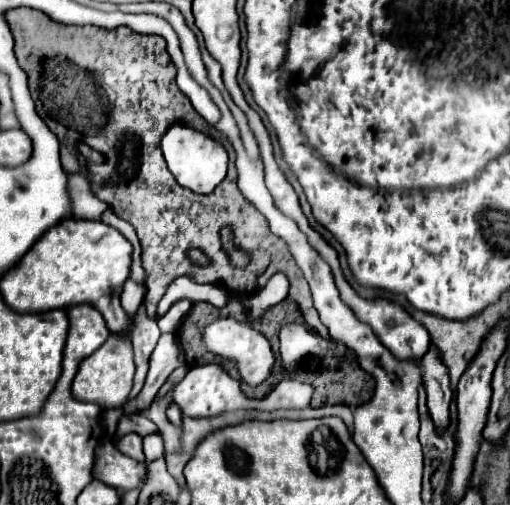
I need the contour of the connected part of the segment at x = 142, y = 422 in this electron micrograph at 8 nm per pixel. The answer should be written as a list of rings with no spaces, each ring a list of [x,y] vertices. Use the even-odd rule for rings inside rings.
[[[131,415],[129,417],[123,416],[117,426],[117,433],[115,437],[121,439],[127,433],[138,433],[142,437],[145,435],[158,432],[158,427],[151,420],[147,419],[143,415]]]

